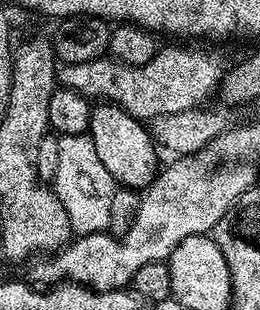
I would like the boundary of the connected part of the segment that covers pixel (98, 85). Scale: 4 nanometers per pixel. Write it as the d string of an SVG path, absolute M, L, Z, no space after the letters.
M172 43L161 47L150 63L127 65L111 55L89 59L86 63L61 64L56 80L70 91L87 97L93 103L111 103L122 107L139 121L150 123L162 115L201 108L208 96L219 90L224 80L224 57L208 43Z

